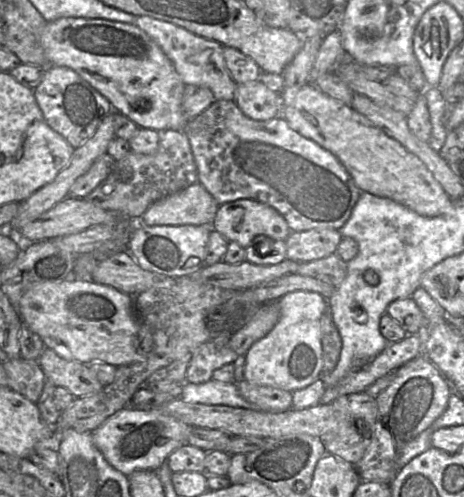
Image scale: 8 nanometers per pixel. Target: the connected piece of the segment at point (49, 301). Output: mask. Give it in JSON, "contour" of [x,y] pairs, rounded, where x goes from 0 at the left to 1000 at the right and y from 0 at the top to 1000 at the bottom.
{"contour":[[[147,559],[134,565],[71,571],[43,602],[37,626],[47,648],[84,674],[97,698],[116,704],[129,718],[183,732],[226,728],[254,738],[315,724],[310,716],[297,712],[300,642],[287,606],[287,596],[241,575]]]}

